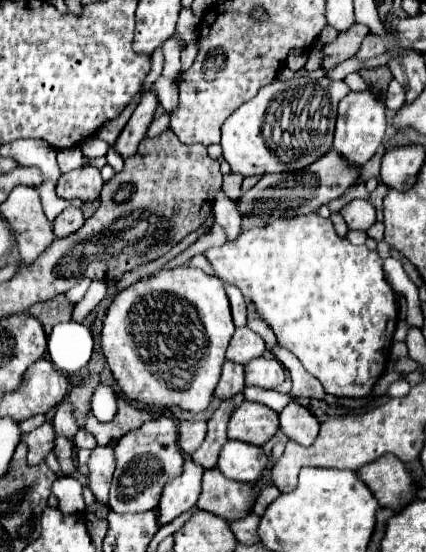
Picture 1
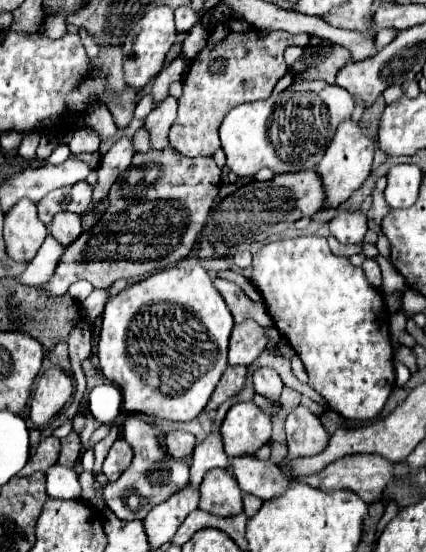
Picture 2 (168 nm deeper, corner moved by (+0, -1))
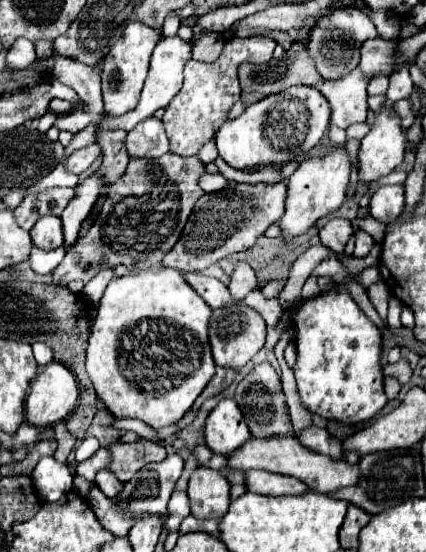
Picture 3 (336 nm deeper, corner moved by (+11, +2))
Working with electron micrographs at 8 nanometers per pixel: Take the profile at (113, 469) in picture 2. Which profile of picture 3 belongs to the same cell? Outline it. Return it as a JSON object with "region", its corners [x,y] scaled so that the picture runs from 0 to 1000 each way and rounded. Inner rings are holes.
{"region":[[[329,795],[319,803],[268,803],[258,806],[258,821],[268,828],[258,839],[258,853],[286,875],[310,871],[315,857],[329,853],[329,846],[347,839],[376,839],[394,824],[380,806],[366,806],[343,795]]]}

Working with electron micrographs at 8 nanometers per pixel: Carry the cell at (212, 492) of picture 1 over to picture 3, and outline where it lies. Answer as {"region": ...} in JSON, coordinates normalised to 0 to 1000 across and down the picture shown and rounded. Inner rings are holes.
{"region":[[[460,850],[441,871],[441,900],[460,940],[521,940],[540,915],[540,875],[521,853]]]}

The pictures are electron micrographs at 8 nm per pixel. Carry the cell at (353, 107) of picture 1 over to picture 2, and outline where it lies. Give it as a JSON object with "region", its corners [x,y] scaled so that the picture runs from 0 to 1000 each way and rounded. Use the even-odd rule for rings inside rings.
{"region":[[[815,214],[796,225],[777,254],[777,264],[768,268],[758,290],[739,304],[763,337],[763,351],[768,351],[763,373],[768,377],[791,377],[800,366],[810,366],[824,355],[824,348],[833,348],[857,330],[857,322],[871,312],[876,275],[880,275],[880,250],[862,243],[862,232],[843,217]]]}

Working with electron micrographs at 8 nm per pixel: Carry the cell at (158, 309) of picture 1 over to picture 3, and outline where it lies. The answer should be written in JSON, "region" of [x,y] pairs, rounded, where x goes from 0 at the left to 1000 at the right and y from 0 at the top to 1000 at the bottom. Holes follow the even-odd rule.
{"region":[[[333,487],[315,498],[258,509],[230,553],[230,571],[221,578],[202,636],[207,683],[254,748],[263,748],[272,759],[329,759],[362,777],[423,763],[507,672],[488,621],[493,571],[498,560],[460,527],[451,527],[418,487]]]}

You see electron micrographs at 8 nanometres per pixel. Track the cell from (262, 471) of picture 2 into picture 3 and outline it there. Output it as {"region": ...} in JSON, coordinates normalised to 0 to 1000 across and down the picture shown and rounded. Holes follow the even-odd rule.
{"region":[[[582,853],[577,868],[582,889],[610,897],[709,897],[728,889],[728,882],[695,864],[671,864],[629,853]]]}

